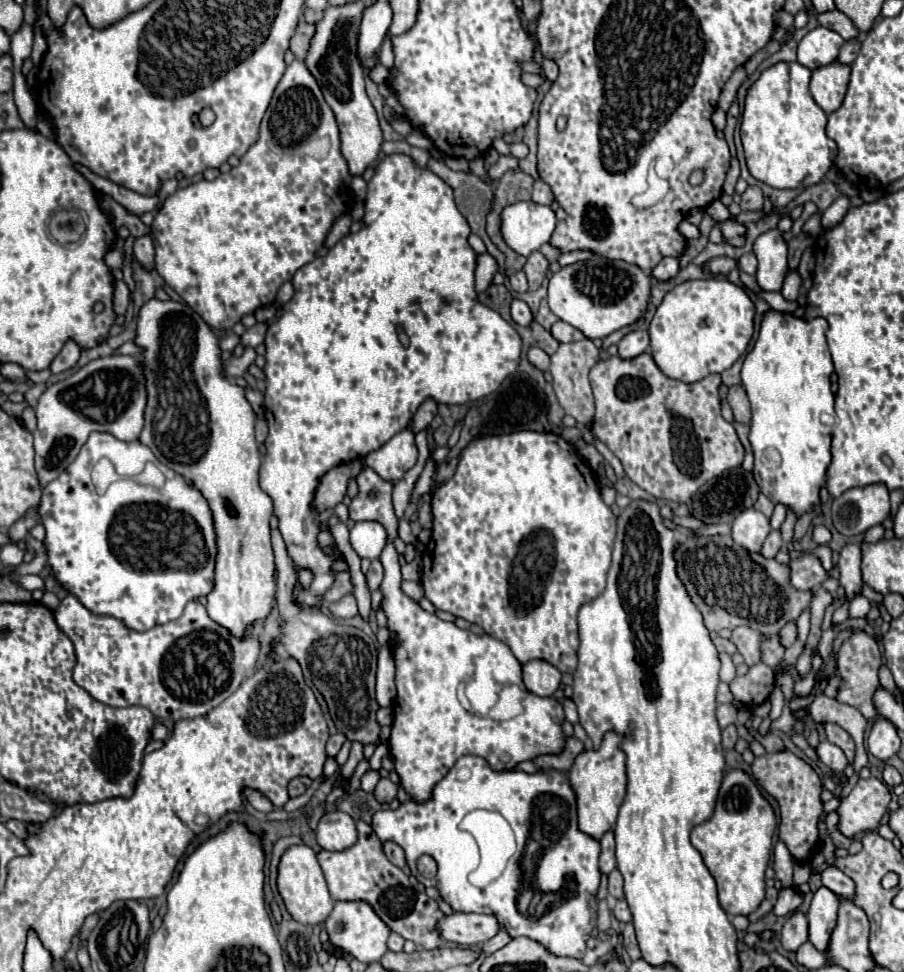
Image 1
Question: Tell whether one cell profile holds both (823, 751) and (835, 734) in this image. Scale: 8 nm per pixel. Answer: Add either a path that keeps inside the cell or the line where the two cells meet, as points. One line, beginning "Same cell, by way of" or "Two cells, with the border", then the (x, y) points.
Two cells, with the border (827, 739), (844, 751), (850, 764)

